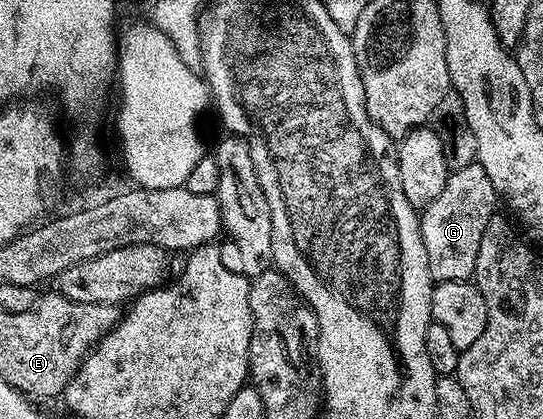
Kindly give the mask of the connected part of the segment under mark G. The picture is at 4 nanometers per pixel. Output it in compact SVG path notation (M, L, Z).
M478 162L461 166L461 170L448 175L441 194L433 198L422 209L419 217L421 238L425 242L425 254L429 258L429 274L435 282L470 281L477 266L477 250L481 246L481 237L485 226L497 214L497 197L489 174L485 174Z

